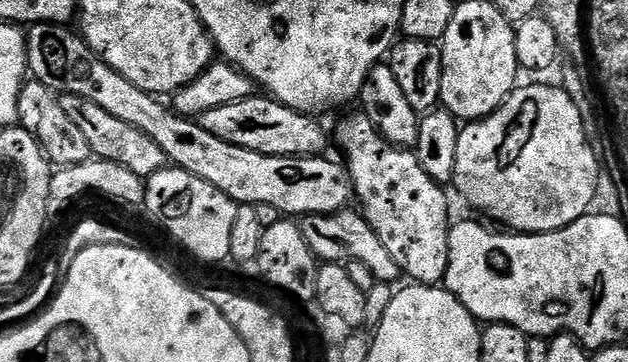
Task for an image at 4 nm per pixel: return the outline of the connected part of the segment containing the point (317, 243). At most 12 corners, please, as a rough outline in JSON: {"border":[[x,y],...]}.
{"border":[[363,213],[298,222],[321,263],[361,262],[377,282],[402,272]]}

